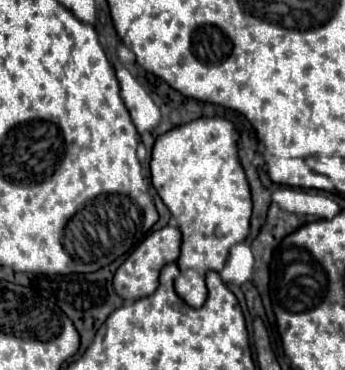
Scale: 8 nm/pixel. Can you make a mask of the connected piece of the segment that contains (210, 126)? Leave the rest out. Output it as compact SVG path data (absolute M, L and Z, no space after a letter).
M197 118L189 124L183 124L181 128L173 128L171 132L157 138L153 146L153 158L151 158L151 180L165 202L165 206L171 210L173 218L179 224L179 230L183 234L181 244L181 256L177 260L179 264L179 278L175 280L177 294L193 308L201 308L207 300L207 288L205 288L205 274L209 270L219 272L229 256L229 248L237 242L243 242L249 234L249 220L251 220L251 188L245 176L245 170L239 162L239 130L233 122L225 118Z

